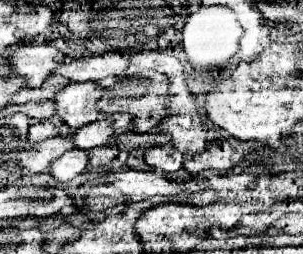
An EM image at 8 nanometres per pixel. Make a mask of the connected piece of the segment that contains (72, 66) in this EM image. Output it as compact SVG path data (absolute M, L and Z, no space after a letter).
M114 51L98 57L74 59L54 69L52 75L62 75L64 79L70 79L74 83L84 83L84 81L100 81L108 75L120 75L126 69L128 69L128 55Z

